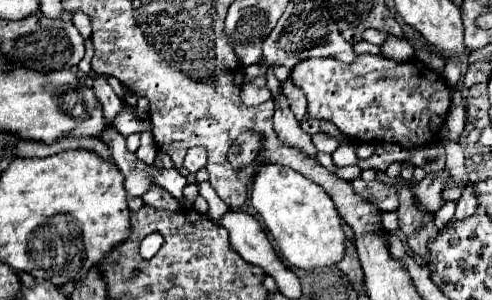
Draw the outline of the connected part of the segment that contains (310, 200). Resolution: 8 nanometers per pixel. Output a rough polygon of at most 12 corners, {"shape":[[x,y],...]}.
{"shape":[[264,163],[252,207],[290,265],[336,265],[342,217],[320,185]]}

